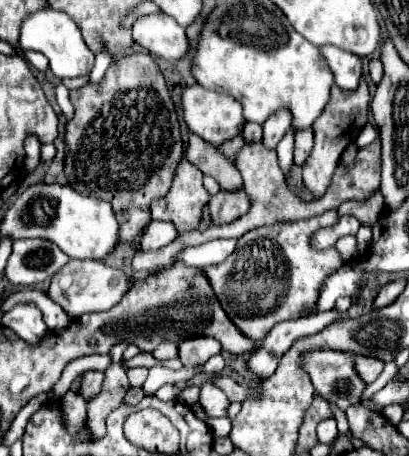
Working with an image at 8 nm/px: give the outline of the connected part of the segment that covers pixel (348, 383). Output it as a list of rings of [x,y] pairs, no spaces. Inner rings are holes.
[[[306,351],[302,355],[302,367],[310,375],[314,389],[326,401],[336,403],[342,411],[360,403],[364,383],[354,371],[354,361],[348,353],[338,351]]]

